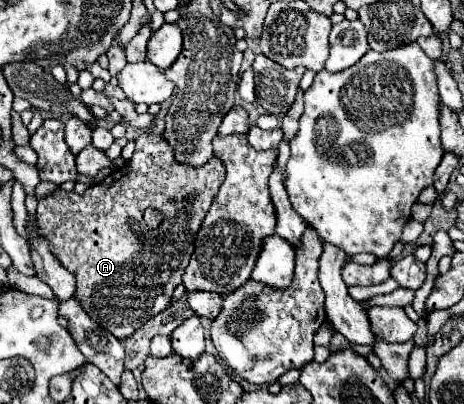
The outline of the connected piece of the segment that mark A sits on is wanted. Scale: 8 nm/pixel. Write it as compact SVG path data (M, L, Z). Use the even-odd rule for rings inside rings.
M141 133L135 141L133 157L121 169L111 171L101 183L91 185L83 195L55 189L41 197L37 205L37 231L49 241L49 251L55 259L75 275L75 299L85 313L99 327L113 333L119 341L125 341L151 317L169 307L173 289L181 283L181 275L189 265L195 235L223 181L225 167L217 157L203 167L189 167L175 161L163 137ZM147 213L159 213L161 223L149 227L145 221Z

